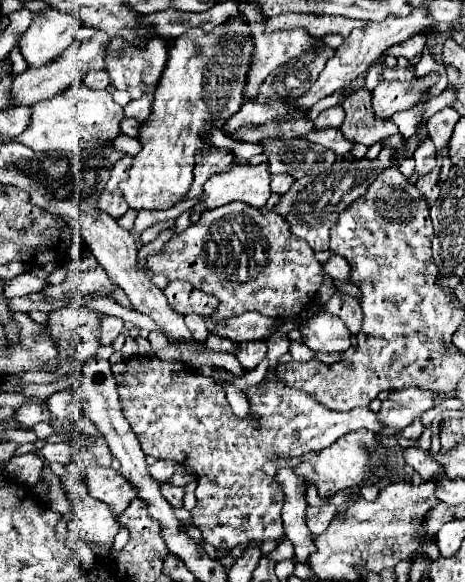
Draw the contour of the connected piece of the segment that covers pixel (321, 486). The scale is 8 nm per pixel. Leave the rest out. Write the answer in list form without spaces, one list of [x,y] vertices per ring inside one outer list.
[[[351,431],[351,433],[345,433],[343,437],[339,437],[331,447],[323,449],[317,453],[317,461],[315,463],[307,463],[307,461],[301,461],[297,467],[295,467],[295,473],[299,477],[303,477],[305,481],[305,489],[309,487],[315,487],[319,497],[331,497],[335,495],[337,491],[343,491],[343,489],[349,489],[349,487],[355,487],[355,485],[361,485],[365,479],[367,479],[367,467],[371,467],[371,453],[367,453],[363,449],[363,445],[371,445],[371,451],[377,455],[383,455],[385,449],[379,445],[379,441],[375,439],[375,435],[371,431]]]

